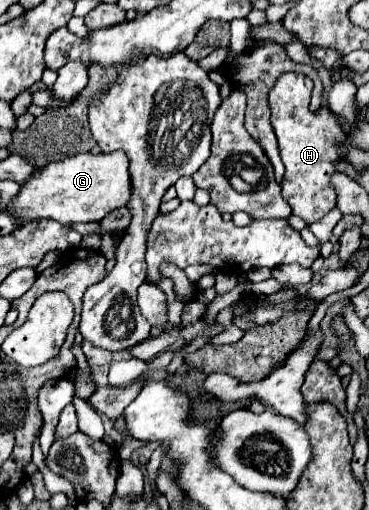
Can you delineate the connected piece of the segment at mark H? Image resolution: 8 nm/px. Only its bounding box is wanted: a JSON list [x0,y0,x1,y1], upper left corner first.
[269,73,347,223]

